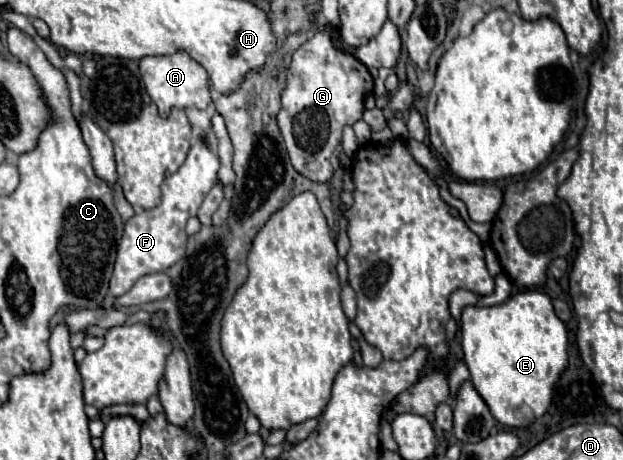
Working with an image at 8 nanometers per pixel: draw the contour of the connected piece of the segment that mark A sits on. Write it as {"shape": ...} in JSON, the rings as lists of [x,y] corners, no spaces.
{"shape":[[[178,51],[174,55],[164,55],[164,57],[144,57],[140,61],[140,73],[146,85],[146,93],[158,105],[162,117],[168,117],[170,109],[174,107],[206,109],[212,103],[208,71],[202,65],[198,65],[194,59],[190,59],[184,51]]]}

